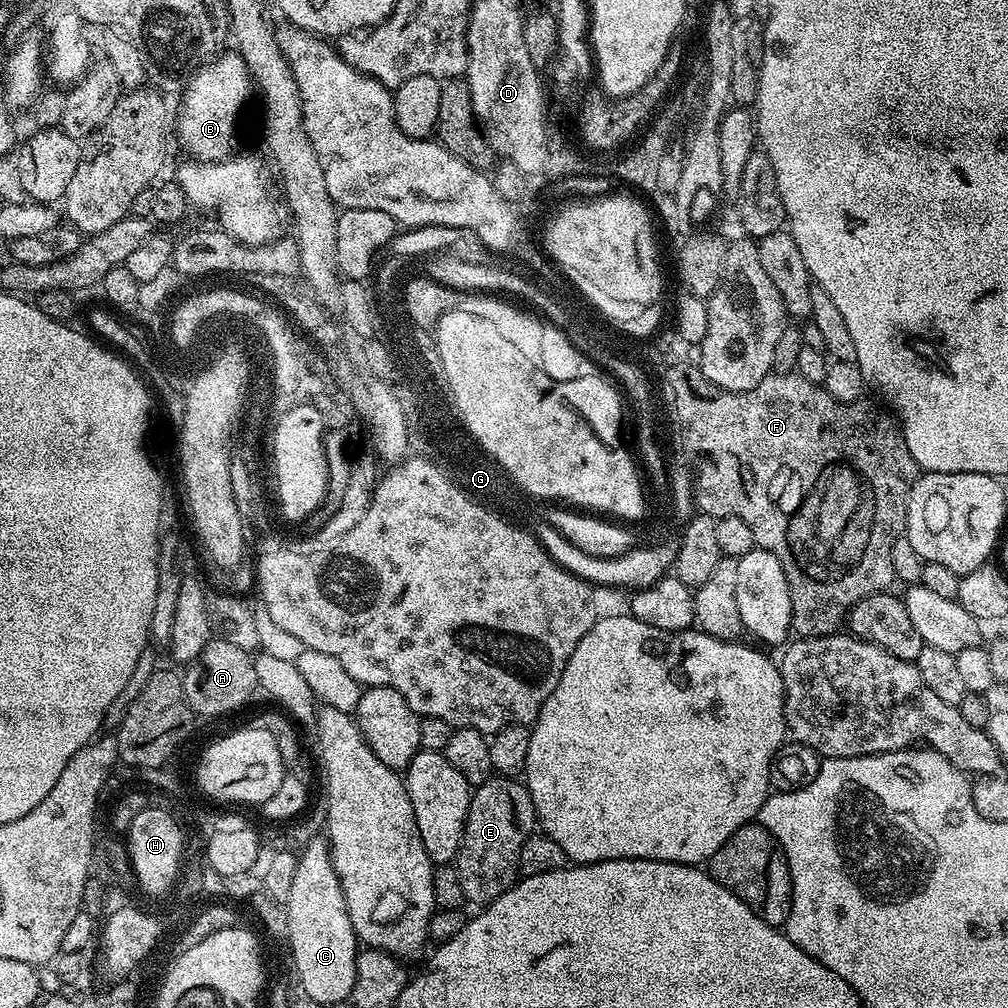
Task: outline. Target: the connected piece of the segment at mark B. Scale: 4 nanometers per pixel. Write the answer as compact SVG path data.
M239 54L224 55L217 55L191 77L179 97L180 117L175 117L174 134L176 130L181 146L196 162L219 162L233 155L240 111L254 96L253 78L246 62Z

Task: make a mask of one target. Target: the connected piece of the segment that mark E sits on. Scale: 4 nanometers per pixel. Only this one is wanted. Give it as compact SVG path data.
M490 778L471 793L460 852L454 861L462 890L469 901L477 900L477 905L483 906L516 883L522 842L533 835L537 824L534 802L519 779Z

